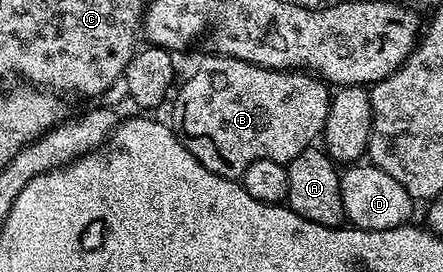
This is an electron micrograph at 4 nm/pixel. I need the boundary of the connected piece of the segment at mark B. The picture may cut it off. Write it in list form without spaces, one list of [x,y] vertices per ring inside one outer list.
[[[210,55],[184,82],[183,89],[174,93],[175,109],[169,119],[176,136],[182,139],[189,154],[193,154],[205,170],[213,170],[213,174],[224,176],[226,180],[239,180],[253,162],[272,160],[287,164],[322,137],[333,92],[320,77],[306,70],[262,68],[232,56]]]

